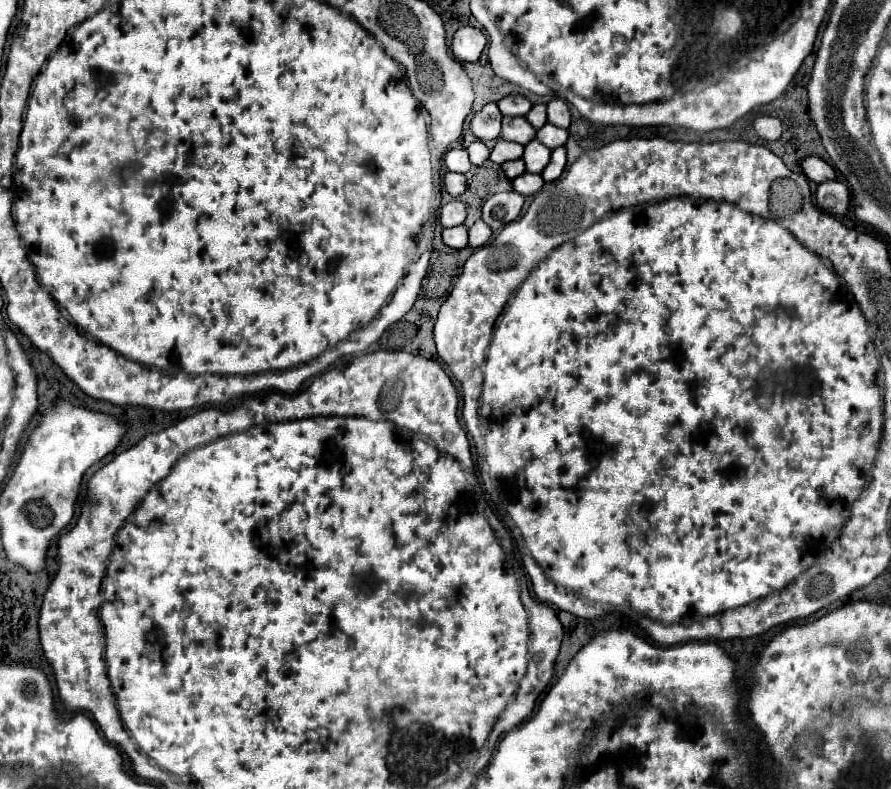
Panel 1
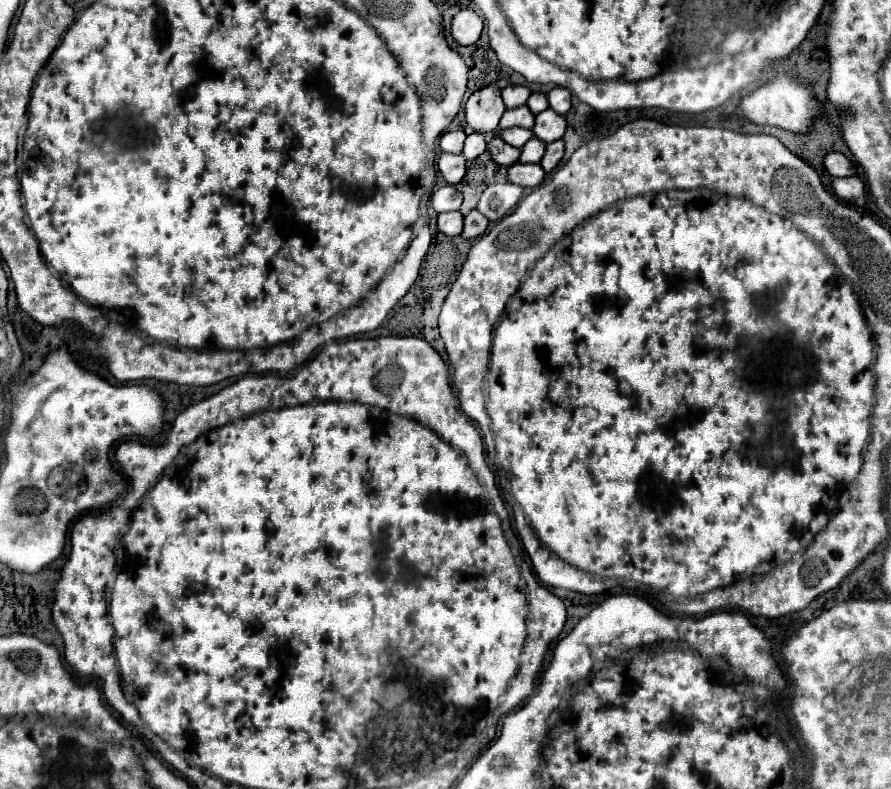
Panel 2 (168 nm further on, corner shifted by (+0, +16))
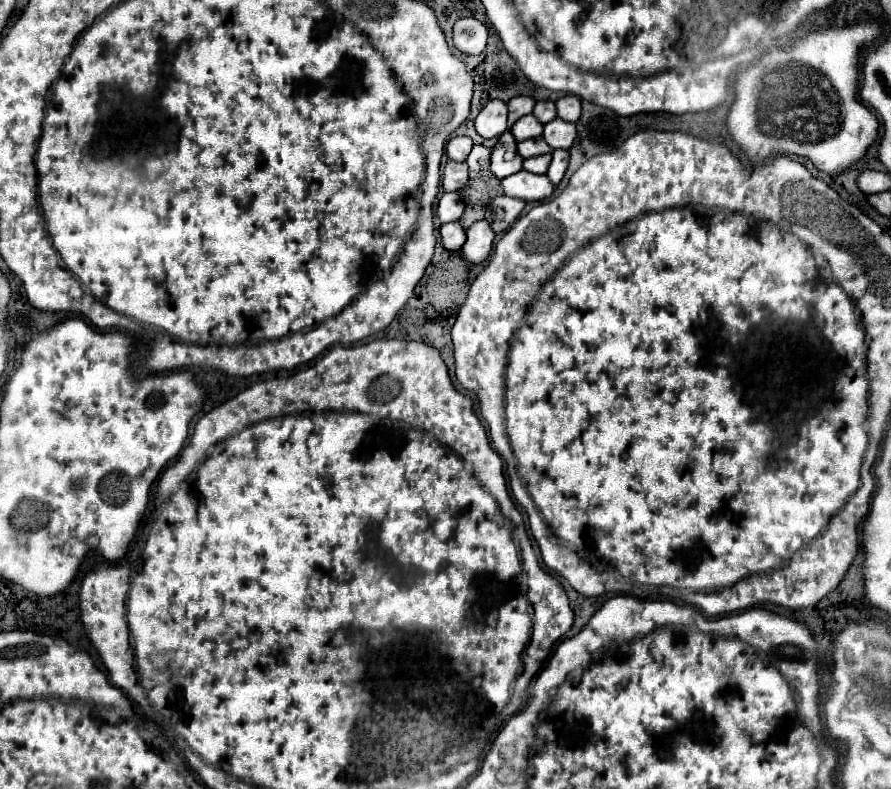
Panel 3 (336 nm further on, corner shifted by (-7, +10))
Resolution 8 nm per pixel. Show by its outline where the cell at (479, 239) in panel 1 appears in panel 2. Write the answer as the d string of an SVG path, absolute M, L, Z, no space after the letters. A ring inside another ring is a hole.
M471 210L465 216L465 228L463 228L461 236L463 238L477 238L487 230L487 226L489 226L489 220L479 210Z

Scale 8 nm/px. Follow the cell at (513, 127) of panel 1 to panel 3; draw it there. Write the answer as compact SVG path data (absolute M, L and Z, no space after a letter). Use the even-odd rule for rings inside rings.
M528 114L512 126L512 136L516 138L516 142L528 140L528 138L538 138L538 136L542 136L542 124L532 114Z

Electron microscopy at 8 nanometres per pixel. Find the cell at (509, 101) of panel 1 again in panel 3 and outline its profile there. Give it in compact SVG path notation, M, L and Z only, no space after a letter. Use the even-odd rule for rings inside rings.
M516 96L516 98L512 98L510 102L508 102L508 130L512 128L512 124L516 122L516 120L520 120L522 116L526 116L526 114L530 114L532 110L534 110L534 98L530 98L530 96Z

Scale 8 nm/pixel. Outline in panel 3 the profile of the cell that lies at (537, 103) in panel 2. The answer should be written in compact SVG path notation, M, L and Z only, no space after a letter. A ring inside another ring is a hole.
M536 102L532 114L534 114L542 124L546 124L548 120L554 120L554 118L556 118L556 106L554 106L554 102Z

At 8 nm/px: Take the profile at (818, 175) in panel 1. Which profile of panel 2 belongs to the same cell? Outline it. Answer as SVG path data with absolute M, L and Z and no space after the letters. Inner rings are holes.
M841 152L827 154L823 164L831 176L853 176L855 174L855 166Z

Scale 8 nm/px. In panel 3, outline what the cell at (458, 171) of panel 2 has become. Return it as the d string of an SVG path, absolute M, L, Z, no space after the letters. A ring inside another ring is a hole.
M448 162L444 166L444 174L442 174L442 188L444 192L456 192L464 186L464 182L468 180L468 166L466 162Z

